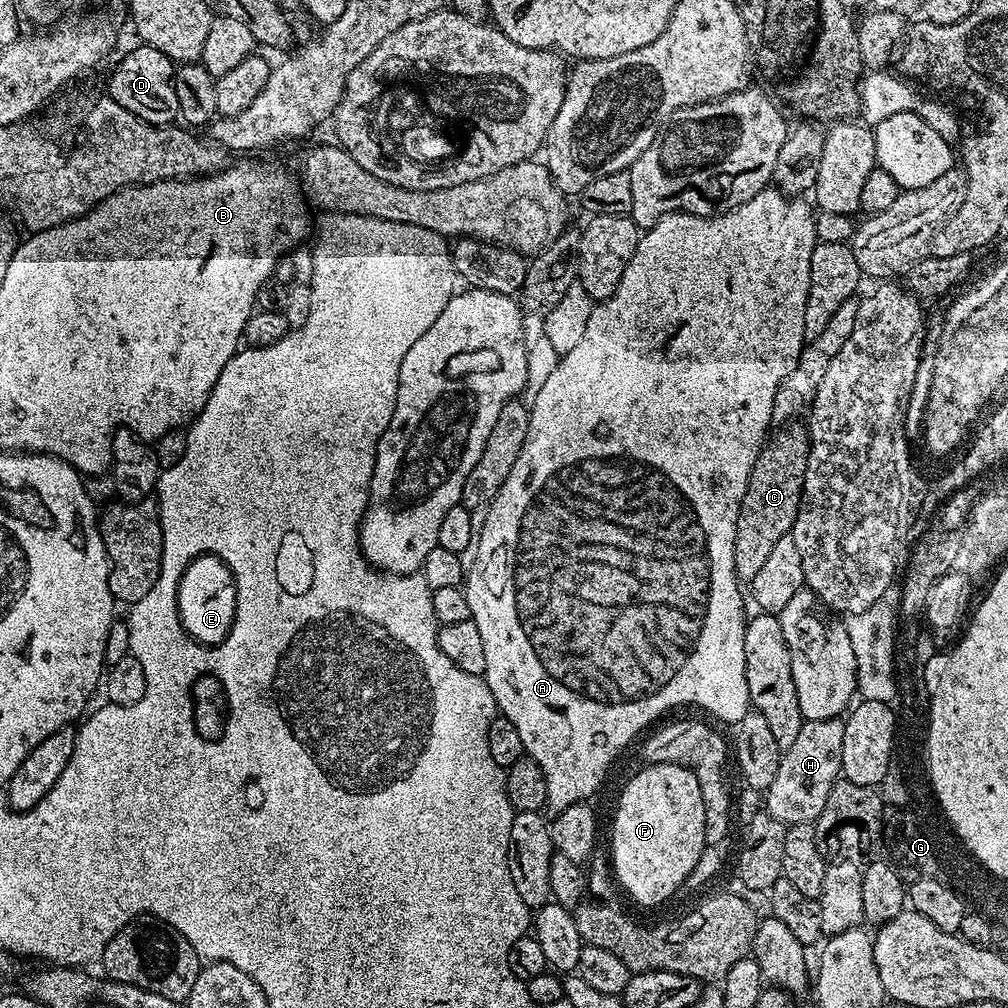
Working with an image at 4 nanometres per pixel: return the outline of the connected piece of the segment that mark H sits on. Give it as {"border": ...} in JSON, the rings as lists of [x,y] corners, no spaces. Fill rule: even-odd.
{"border":[[[843,719],[805,720],[802,730],[798,730],[798,738],[794,738],[789,748],[783,749],[778,774],[774,774],[774,782],[770,782],[763,793],[763,811],[785,826],[815,822],[822,814],[822,806],[826,806],[830,790],[842,776],[843,733]]]}

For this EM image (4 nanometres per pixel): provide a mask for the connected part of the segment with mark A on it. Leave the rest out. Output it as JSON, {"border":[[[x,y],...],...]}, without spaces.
{"border":[[[769,186],[754,194],[750,202],[738,206],[733,212],[727,212],[725,216],[695,216],[689,212],[672,212],[664,216],[655,226],[647,229],[641,235],[634,258],[626,266],[626,274],[622,274],[622,282],[618,282],[618,290],[609,300],[599,301],[590,314],[586,330],[578,341],[578,346],[570,350],[570,354],[559,357],[556,365],[548,372],[548,377],[540,384],[536,397],[530,400],[530,430],[526,430],[526,442],[522,446],[522,454],[518,454],[518,462],[514,462],[514,470],[506,482],[502,482],[502,490],[494,498],[494,502],[488,505],[483,513],[482,523],[478,528],[478,539],[474,544],[476,557],[470,560],[470,575],[466,580],[464,593],[470,602],[472,620],[478,626],[478,634],[482,634],[482,643],[486,649],[486,670],[482,677],[488,685],[490,694],[494,698],[499,715],[510,718],[514,722],[514,730],[522,737],[522,746],[525,753],[541,767],[546,780],[546,794],[548,795],[547,807],[553,813],[566,810],[566,806],[574,806],[578,802],[587,801],[588,796],[596,792],[596,784],[604,780],[608,767],[616,760],[616,755],[635,738],[639,737],[647,724],[655,725],[660,712],[668,708],[676,708],[679,704],[697,704],[700,708],[706,708],[710,715],[717,716],[724,724],[735,726],[739,724],[750,710],[748,687],[746,686],[746,650],[744,649],[744,600],[740,597],[741,581],[736,578],[734,570],[734,534],[736,533],[736,519],[738,518],[738,506],[742,502],[742,494],[746,494],[746,482],[750,478],[750,470],[758,458],[760,449],[764,447],[764,441],[770,432],[772,424],[772,411],[774,410],[774,394],[778,394],[778,386],[794,370],[798,362],[800,352],[806,343],[804,335],[804,311],[808,301],[808,287],[810,286],[810,254],[814,254],[817,246],[816,217],[813,209],[804,205],[800,198],[789,198],[775,186]]]}

